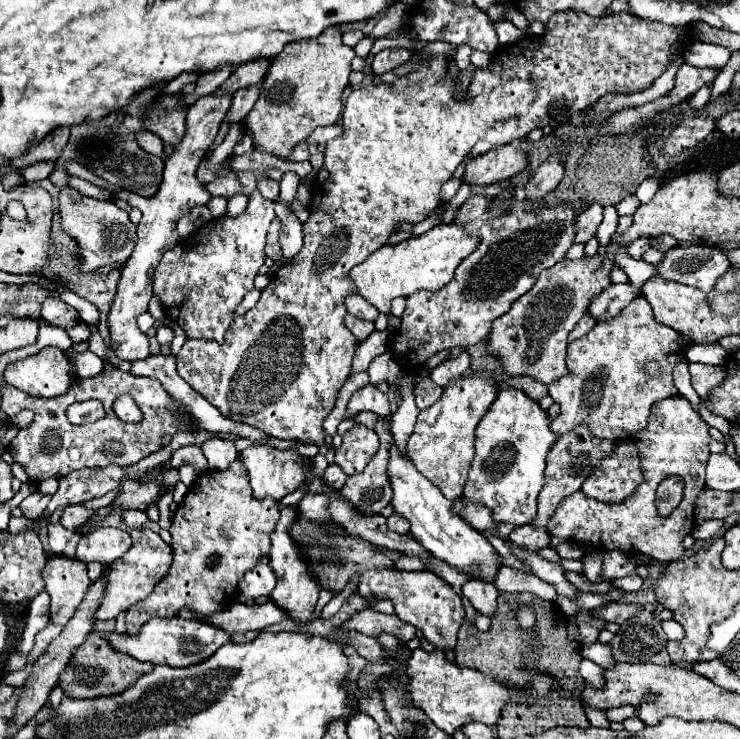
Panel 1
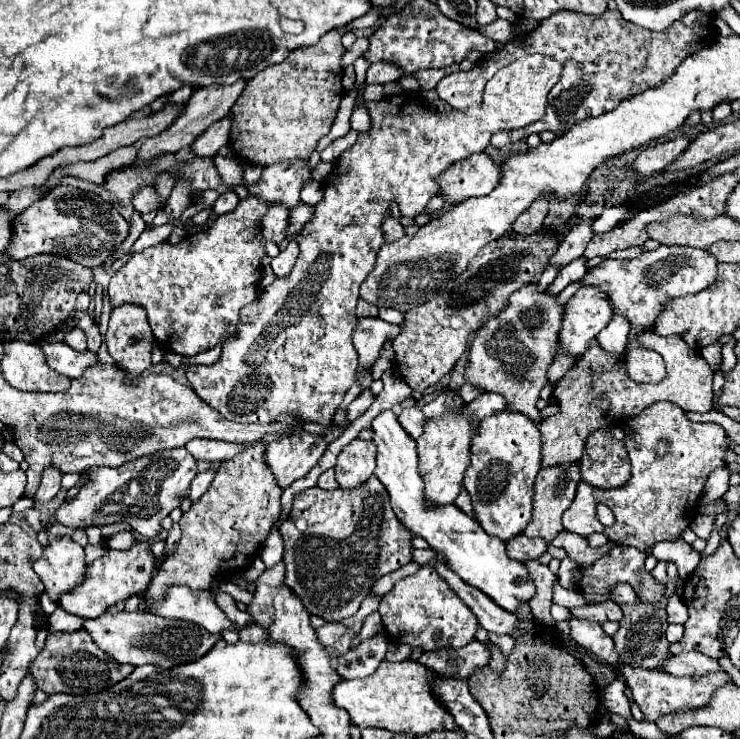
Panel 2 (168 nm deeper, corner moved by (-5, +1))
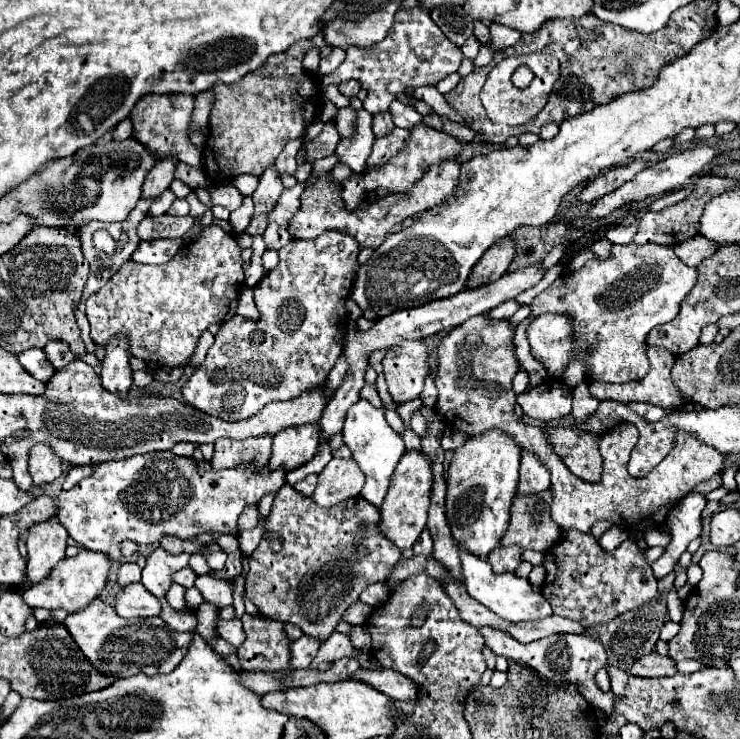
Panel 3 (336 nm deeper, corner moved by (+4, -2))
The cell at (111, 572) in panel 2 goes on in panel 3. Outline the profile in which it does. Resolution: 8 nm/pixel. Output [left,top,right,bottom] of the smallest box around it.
[23,550,109,612]

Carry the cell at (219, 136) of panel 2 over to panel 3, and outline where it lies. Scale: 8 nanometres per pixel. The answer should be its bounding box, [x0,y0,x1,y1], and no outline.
[141,158,177,198]

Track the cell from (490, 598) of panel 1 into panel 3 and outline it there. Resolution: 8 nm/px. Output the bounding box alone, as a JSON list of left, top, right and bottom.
[479,628,614,716]

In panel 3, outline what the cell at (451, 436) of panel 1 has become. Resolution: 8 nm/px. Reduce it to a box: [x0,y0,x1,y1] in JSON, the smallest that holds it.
[379,450,433,550]

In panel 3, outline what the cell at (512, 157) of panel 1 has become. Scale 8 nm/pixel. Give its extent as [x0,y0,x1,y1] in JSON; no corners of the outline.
[289,160,459,248]

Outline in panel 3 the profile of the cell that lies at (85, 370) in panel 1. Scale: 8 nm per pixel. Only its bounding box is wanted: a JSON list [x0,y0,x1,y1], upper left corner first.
[17,348,53,382]

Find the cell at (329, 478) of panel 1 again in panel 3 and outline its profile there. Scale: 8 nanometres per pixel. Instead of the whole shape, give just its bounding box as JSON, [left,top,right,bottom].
[293,474,317,496]

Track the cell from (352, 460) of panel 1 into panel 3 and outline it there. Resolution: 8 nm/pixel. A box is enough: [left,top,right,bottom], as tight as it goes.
[313,458,365,506]

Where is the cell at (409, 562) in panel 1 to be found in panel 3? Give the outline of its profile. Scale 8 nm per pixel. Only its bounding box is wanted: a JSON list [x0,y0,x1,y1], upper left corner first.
[341,602,371,624]

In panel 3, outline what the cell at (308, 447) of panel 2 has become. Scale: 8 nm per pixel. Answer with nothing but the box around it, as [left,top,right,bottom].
[269,424,319,470]

